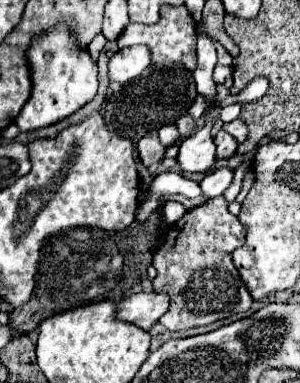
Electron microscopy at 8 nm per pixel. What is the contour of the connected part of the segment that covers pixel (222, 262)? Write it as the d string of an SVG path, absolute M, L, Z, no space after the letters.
M212 197L200 207L188 209L180 221L168 227L164 243L154 253L152 265L158 275L152 281L154 291L170 293L170 309L160 323L170 331L208 325L224 319L226 311L244 313L252 305L252 297L232 265L232 251L244 245L246 227L228 211L224 197Z

